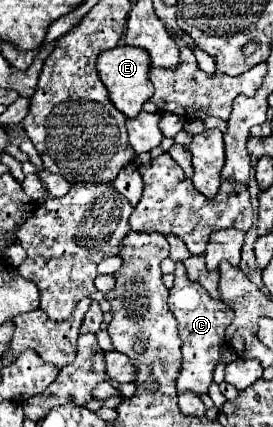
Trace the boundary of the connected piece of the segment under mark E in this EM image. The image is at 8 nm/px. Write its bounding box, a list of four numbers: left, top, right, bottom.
[96,46,152,118]

